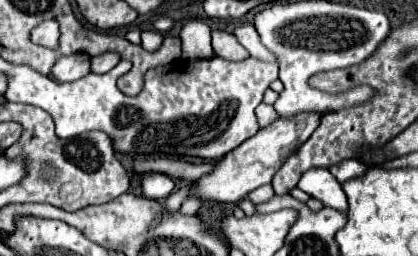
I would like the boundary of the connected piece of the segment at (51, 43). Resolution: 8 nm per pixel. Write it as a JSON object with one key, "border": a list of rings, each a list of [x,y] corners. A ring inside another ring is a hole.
{"border":[[[48,19],[46,23],[40,23],[38,27],[32,29],[32,43],[48,47],[48,49],[58,49],[58,37],[60,37],[60,27],[54,19]]]}

